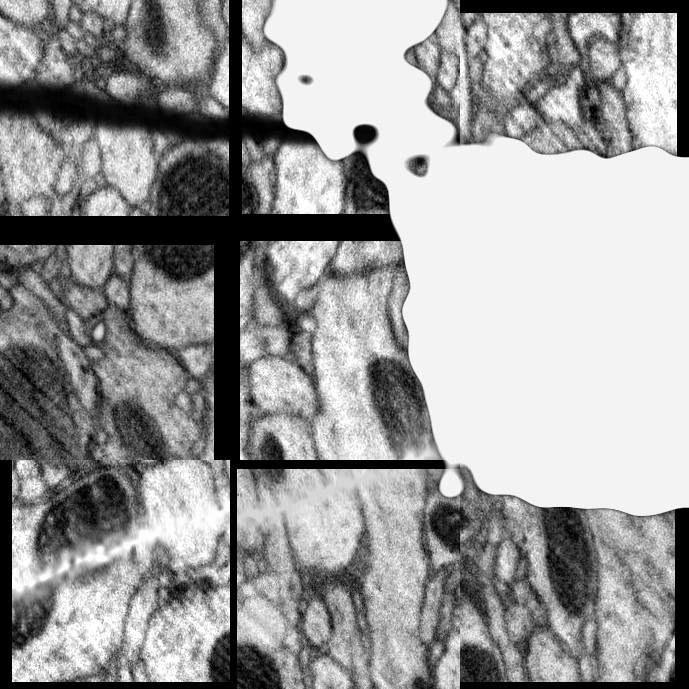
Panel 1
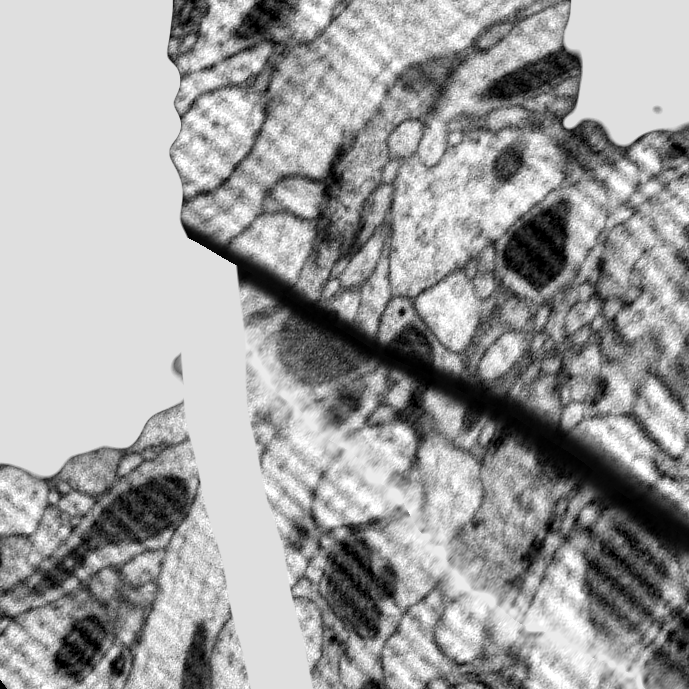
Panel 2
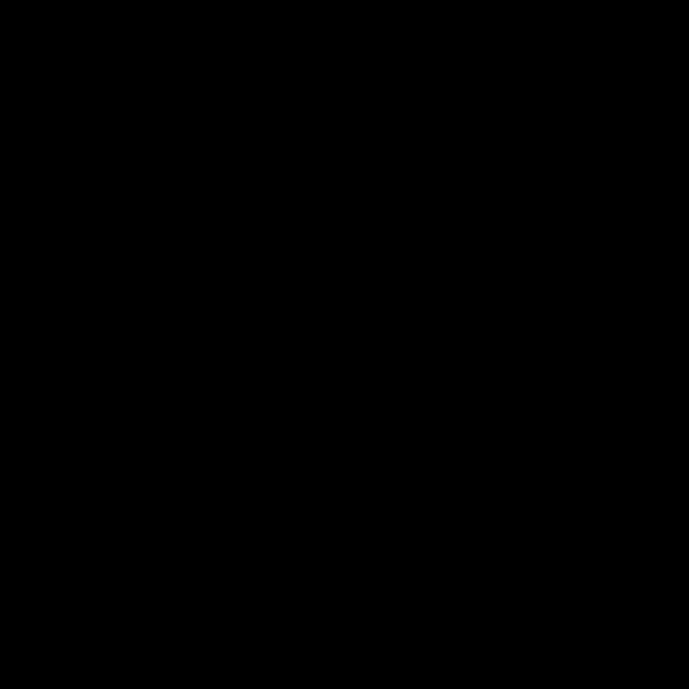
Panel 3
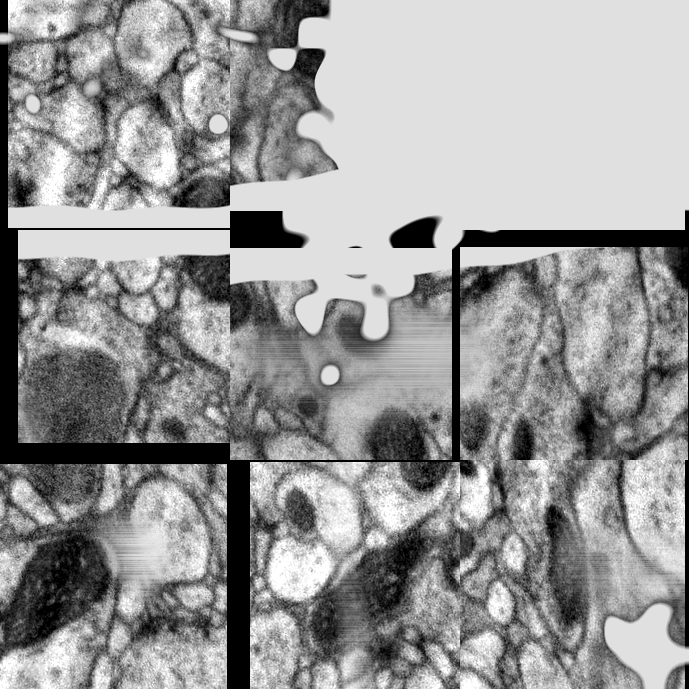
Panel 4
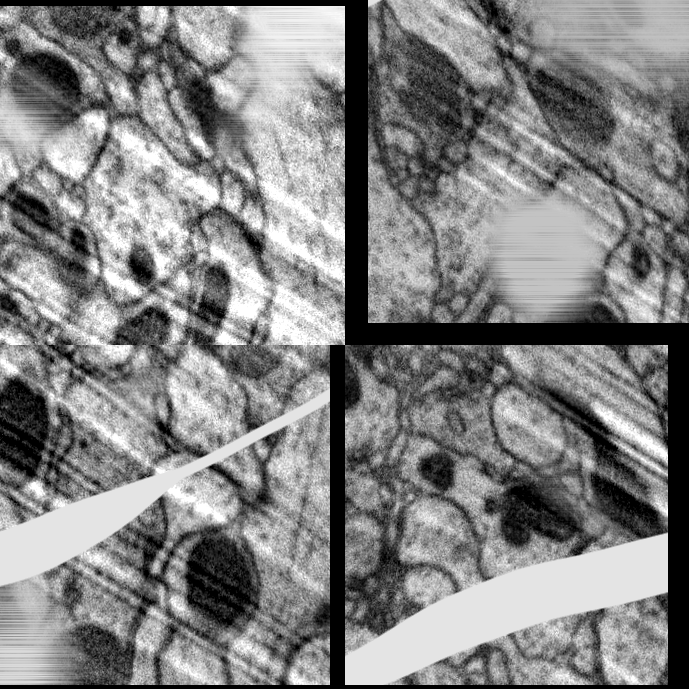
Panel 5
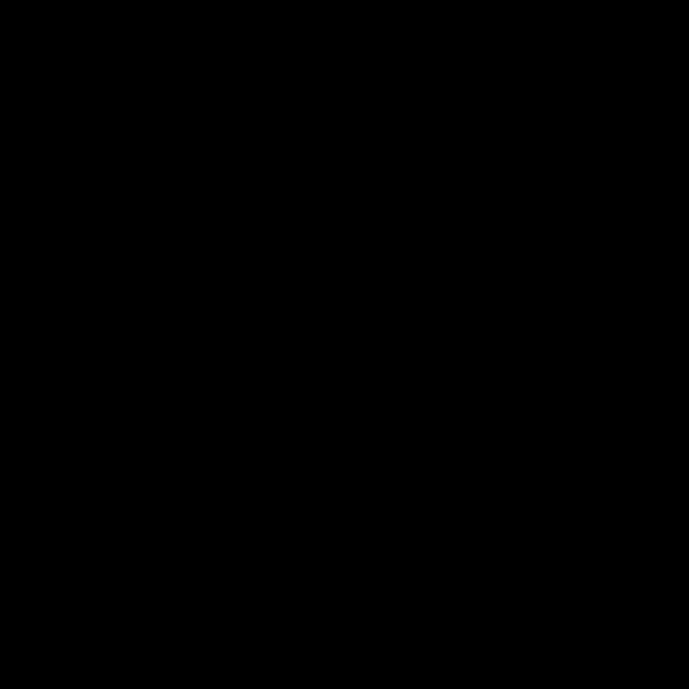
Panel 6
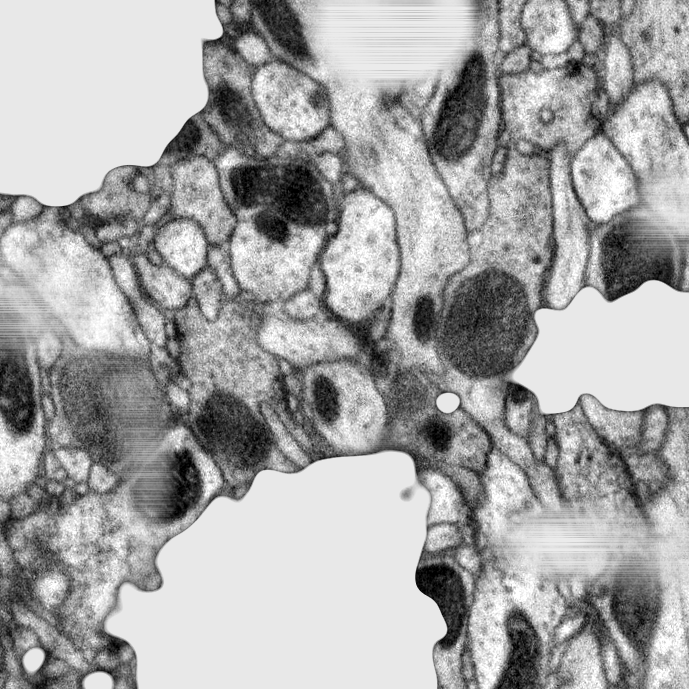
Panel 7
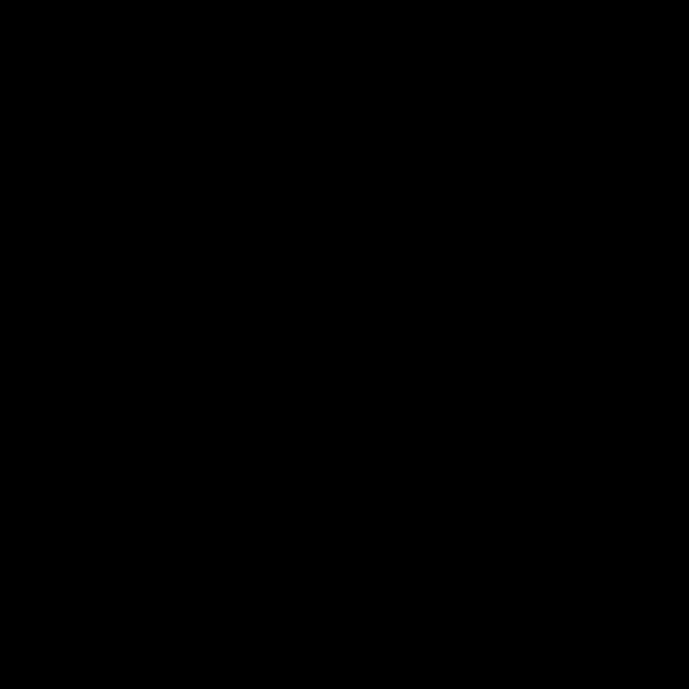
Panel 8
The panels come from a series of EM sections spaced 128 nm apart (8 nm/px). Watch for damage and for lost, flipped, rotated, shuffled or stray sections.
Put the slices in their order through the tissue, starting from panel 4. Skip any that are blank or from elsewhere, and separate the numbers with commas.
4, 1, 7, 2, 5

